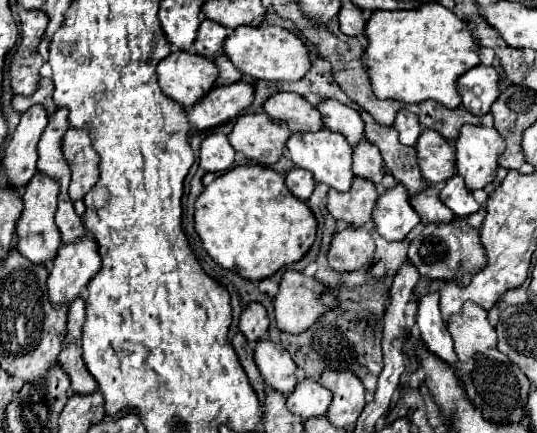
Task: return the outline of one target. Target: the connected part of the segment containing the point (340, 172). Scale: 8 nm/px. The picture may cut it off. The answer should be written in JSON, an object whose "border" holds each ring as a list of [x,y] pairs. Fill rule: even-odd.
{"border":[[[321,128],[317,132],[293,132],[285,148],[287,148],[287,156],[293,160],[295,166],[313,172],[315,182],[323,182],[339,192],[349,190],[353,180],[351,146],[349,142],[345,142],[345,138],[341,138],[341,134],[333,134],[329,128]]]}

